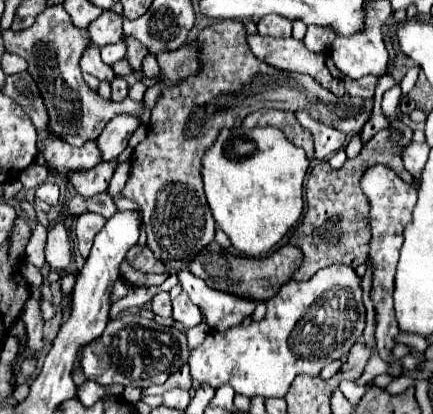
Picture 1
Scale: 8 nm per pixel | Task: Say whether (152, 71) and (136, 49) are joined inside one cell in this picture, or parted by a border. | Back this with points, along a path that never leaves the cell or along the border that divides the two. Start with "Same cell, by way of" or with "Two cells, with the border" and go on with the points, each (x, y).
Two cells, with the border (141, 75), (144, 57), (146, 57), (146, 55), (149, 54)

